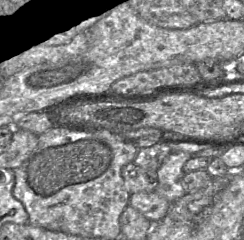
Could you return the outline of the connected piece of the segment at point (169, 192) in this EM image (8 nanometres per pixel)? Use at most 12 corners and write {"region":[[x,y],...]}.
{"region":[[172,152],[156,172],[155,191],[170,203],[186,193],[183,166],[190,154]]}

